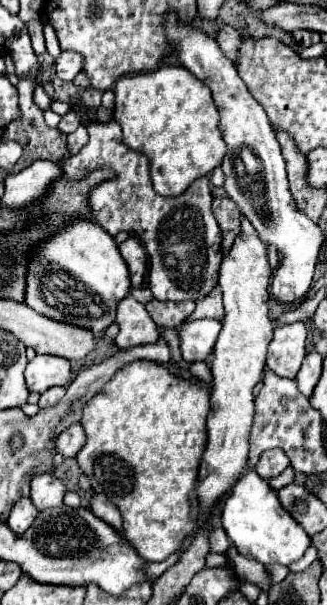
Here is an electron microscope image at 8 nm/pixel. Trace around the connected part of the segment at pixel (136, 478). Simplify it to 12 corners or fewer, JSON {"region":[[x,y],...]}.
{"region":[[154,361],[86,407],[76,455],[146,561],[196,529],[210,387]]}

